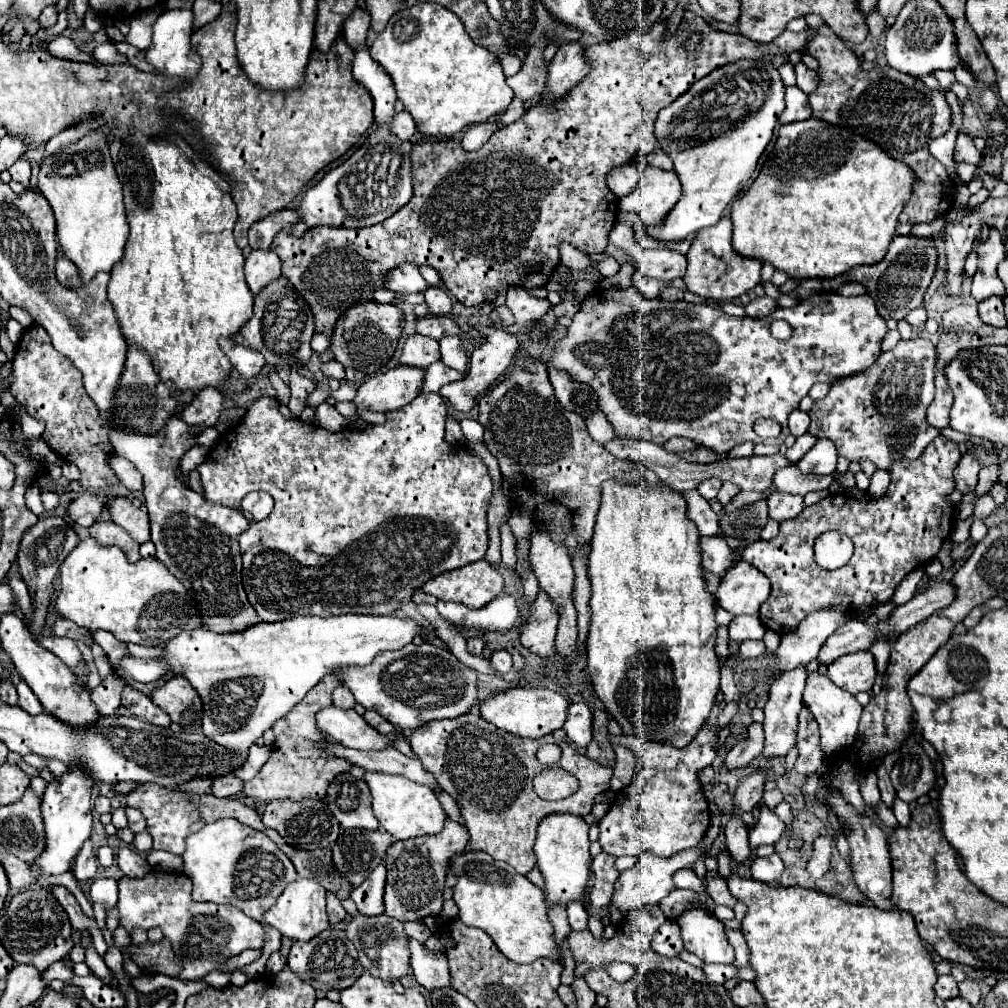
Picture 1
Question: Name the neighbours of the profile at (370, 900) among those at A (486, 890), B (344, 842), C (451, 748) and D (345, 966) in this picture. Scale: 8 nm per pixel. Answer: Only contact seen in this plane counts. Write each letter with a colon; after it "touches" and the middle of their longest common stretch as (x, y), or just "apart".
A: apart
B: touches (367, 876)
C: apart
D: apart

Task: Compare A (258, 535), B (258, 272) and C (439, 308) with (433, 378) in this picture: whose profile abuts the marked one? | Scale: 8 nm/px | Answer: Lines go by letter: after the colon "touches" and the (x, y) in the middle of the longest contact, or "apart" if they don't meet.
A: touches (430, 391)
B: apart
C: apart

